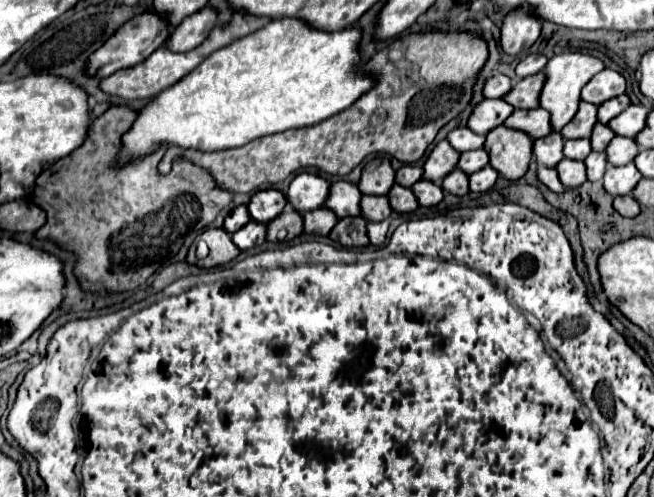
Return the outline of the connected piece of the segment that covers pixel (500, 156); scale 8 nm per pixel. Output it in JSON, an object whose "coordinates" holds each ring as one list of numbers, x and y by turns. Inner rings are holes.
{"coordinates":[[503,125,487,133,483,149,489,153,489,165,505,179,515,181,525,175,531,159,533,141,529,135,505,129]]}

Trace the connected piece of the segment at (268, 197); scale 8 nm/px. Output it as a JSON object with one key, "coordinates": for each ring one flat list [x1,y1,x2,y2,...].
{"coordinates":[[267,189,267,191,257,191,251,197,251,203,247,207,249,207,251,221,269,223,283,211,285,205,287,205,287,201,285,201,283,193,279,193,275,189]]}

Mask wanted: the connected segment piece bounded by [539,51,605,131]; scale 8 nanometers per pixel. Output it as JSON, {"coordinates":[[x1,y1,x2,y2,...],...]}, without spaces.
{"coordinates":[[561,53,549,59,549,63,545,65,545,85,541,89,541,97,539,97,539,105,551,113,551,129,553,131,561,131,565,123,569,123,573,119,573,113,577,113,577,105,581,101,581,89,591,81,593,75,597,75,599,71,603,71,605,65,601,59,591,57,591,55,583,55,583,53]]}

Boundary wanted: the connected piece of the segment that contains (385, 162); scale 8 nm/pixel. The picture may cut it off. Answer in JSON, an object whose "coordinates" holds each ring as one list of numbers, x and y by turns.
{"coordinates":[[375,157,363,167,357,187,363,195,387,195,395,183,393,177,395,177,395,171,391,169,389,159]]}

